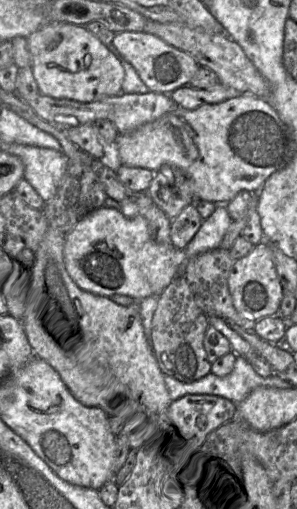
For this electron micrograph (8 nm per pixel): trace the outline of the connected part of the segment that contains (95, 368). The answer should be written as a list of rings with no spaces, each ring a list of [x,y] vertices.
[[[48,227],[40,241],[32,264],[24,275],[24,293],[19,322],[34,355],[46,361],[59,374],[71,394],[87,405],[102,406],[133,420],[146,439],[159,439],[165,431],[166,411],[172,402],[152,346],[145,336],[139,302],[129,306],[114,303],[111,298],[81,289],[69,276],[64,264],[65,235]]]

